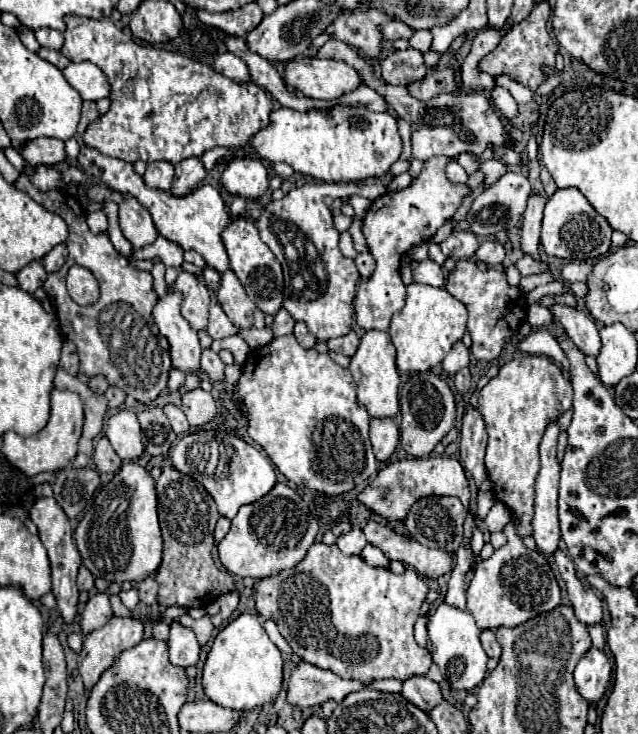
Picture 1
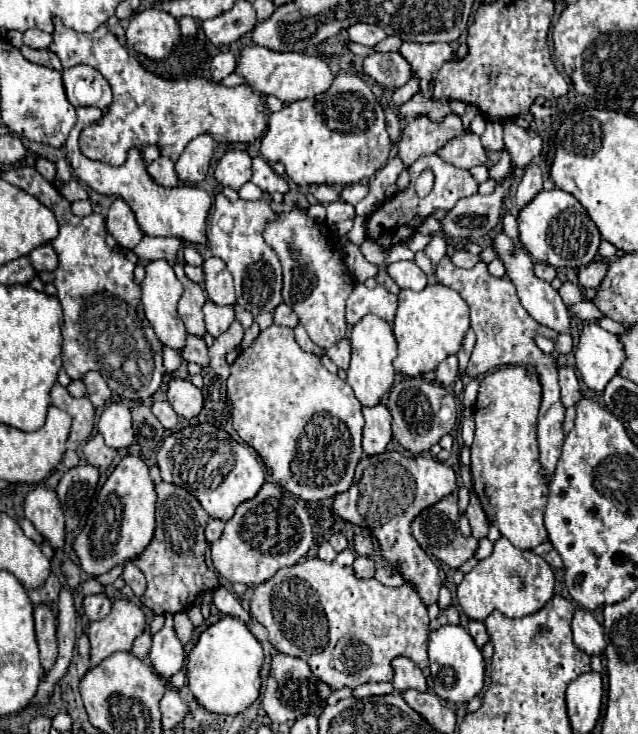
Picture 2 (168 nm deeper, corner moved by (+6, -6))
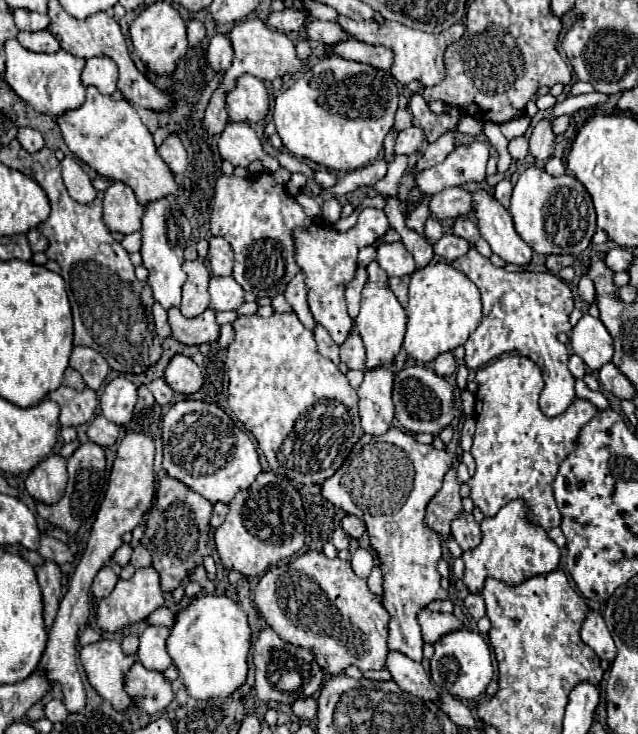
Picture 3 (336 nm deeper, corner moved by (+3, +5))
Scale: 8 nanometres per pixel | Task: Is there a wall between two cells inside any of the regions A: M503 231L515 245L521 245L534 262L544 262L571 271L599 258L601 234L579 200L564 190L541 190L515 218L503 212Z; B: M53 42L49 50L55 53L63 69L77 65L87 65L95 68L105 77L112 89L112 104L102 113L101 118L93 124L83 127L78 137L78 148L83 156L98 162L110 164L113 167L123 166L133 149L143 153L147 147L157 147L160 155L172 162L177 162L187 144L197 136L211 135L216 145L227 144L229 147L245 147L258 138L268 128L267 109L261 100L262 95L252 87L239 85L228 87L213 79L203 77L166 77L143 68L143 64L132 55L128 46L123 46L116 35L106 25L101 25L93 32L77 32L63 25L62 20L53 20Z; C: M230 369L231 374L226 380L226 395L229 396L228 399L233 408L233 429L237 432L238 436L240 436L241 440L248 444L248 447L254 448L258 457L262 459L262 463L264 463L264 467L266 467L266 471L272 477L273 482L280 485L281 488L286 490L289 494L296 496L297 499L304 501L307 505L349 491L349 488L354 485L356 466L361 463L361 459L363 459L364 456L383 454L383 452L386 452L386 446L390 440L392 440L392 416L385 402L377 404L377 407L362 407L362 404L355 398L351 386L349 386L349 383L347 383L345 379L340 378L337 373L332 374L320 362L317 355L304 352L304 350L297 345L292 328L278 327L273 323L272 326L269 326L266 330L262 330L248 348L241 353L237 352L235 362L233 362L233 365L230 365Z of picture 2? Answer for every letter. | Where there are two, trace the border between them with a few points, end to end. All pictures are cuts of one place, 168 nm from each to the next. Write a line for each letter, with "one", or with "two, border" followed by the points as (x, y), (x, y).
A: two, border (516, 217), (518, 231), (520, 244)
B: one
C: two, border (362, 407), (361, 447), (365, 455)

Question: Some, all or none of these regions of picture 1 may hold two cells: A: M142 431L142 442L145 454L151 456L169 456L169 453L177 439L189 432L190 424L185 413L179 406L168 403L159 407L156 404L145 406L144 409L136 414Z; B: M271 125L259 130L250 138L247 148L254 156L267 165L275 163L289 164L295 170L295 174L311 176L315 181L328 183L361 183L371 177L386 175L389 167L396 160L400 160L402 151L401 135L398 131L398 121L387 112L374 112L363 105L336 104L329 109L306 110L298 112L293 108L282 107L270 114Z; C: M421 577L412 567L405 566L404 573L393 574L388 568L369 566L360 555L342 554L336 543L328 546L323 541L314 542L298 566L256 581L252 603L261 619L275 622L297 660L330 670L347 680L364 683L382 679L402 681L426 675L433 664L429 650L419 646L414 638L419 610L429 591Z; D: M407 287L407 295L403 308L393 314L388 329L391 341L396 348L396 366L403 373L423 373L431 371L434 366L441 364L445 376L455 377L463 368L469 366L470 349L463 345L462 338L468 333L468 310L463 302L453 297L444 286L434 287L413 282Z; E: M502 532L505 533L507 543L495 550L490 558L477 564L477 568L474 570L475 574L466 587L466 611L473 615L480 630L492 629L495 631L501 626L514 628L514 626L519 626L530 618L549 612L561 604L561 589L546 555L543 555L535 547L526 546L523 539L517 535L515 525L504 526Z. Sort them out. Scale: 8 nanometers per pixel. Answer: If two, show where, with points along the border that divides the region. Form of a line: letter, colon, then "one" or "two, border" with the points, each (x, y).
A: two, border (162, 407), (162, 411), (171, 428), (179, 437)
B: one
C: one
D: two, border (461, 341), (458, 340), (450, 348), (444, 356), (442, 363)
E: one

